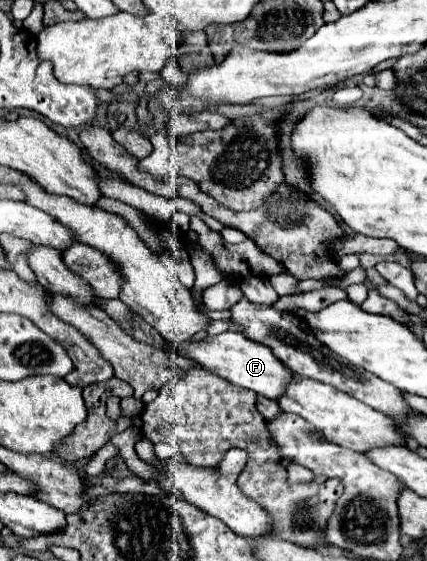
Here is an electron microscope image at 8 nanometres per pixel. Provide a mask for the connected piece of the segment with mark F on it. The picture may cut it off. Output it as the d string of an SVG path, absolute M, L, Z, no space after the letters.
M227 330L219 336L213 336L213 338L205 338L203 342L183 344L179 354L193 358L195 362L199 362L201 368L211 370L213 374L229 380L231 384L249 388L255 394L261 394L275 402L285 394L285 388L289 386L289 382L293 378L293 372L267 346L263 346L259 342L251 342L245 334L231 332L231 330Z

